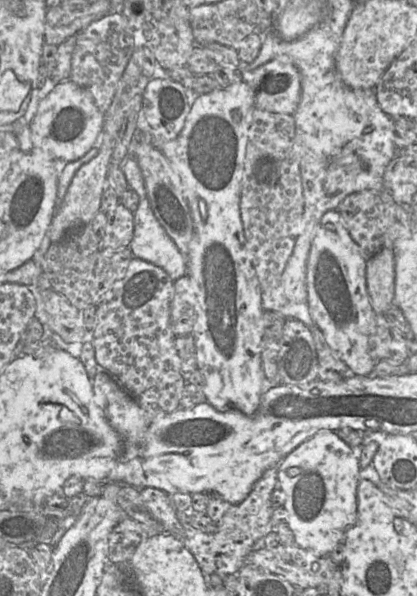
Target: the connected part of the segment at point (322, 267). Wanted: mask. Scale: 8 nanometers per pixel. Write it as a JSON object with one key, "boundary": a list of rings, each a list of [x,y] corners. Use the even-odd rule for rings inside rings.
{"boundary":[[[337,210],[322,216],[313,238],[307,262],[307,301],[311,317],[327,344],[357,376],[369,376],[376,361],[369,355],[369,338],[376,314],[366,284],[367,257],[350,237]]]}

